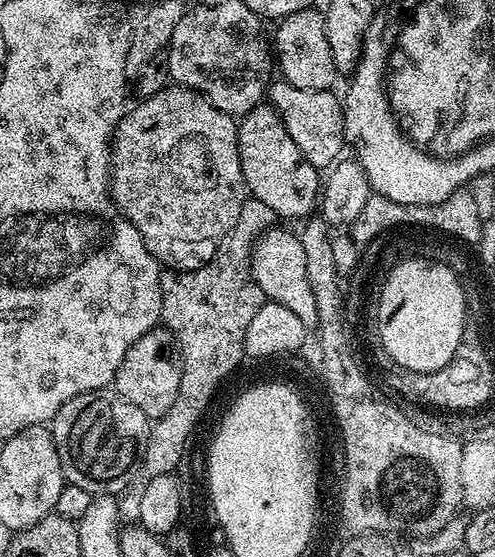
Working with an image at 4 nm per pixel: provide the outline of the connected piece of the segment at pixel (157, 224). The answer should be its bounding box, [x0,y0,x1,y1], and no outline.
[109,84,247,272]

